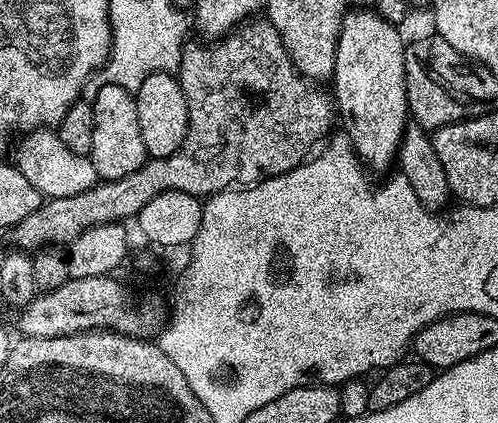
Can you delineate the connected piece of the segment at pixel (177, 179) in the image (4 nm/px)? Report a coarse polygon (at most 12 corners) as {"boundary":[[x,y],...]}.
{"boundary":[[265,17],[185,44],[184,145],[43,202],[46,245],[152,197],[245,189],[335,118]]}

